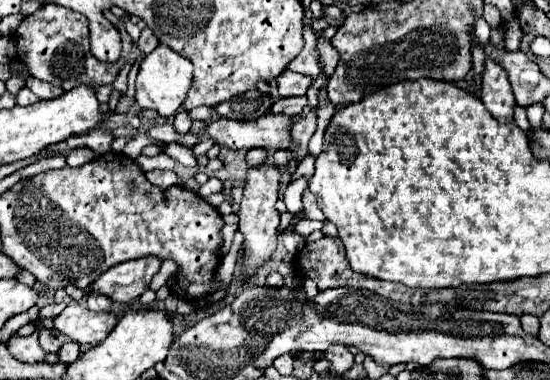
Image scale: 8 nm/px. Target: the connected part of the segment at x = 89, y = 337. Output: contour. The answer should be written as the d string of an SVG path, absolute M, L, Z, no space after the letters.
M69 303L61 315L53 319L53 335L65 335L79 345L97 345L117 323L115 313L91 313L79 303Z

